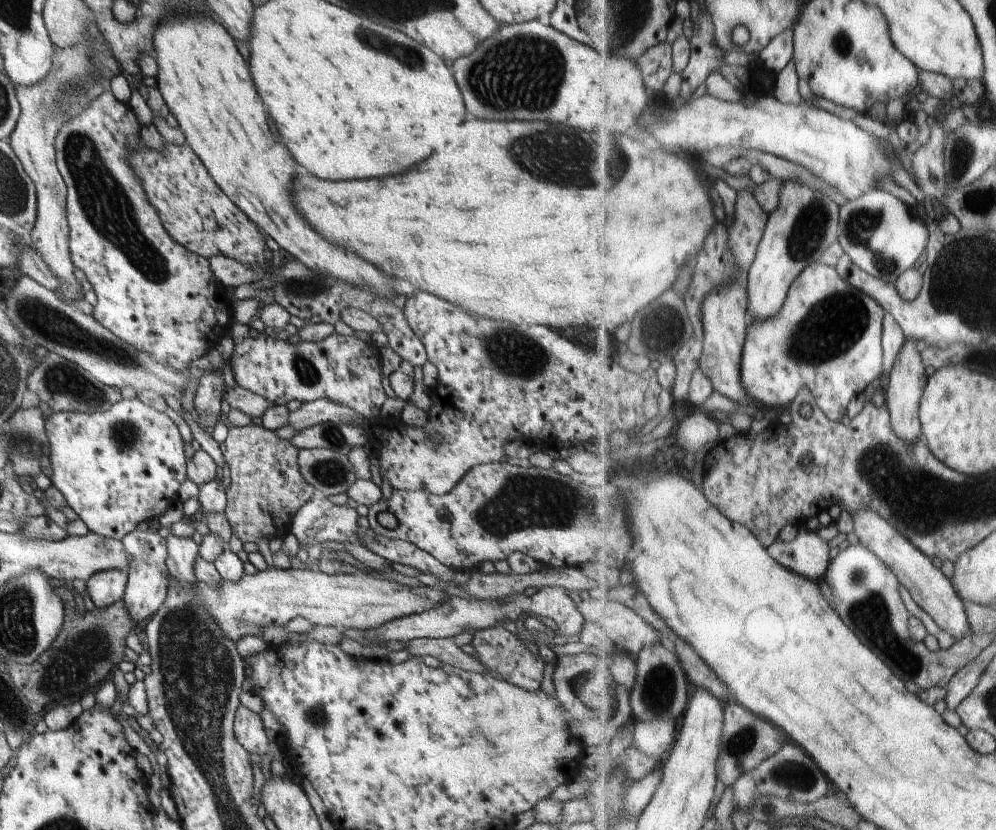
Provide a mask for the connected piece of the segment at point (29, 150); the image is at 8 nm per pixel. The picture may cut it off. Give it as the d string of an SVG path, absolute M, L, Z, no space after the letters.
M53 44L55 48L55 55L53 60L53 65L51 66L50 72L44 80L35 83L33 86L28 87L18 87L15 90L15 94L21 107L21 114L19 115L17 124L15 125L14 131L9 135L9 146L11 150L14 152L16 158L21 163L22 169L24 173L29 177L29 180L34 184L35 194L37 197L37 212L35 217L35 222L33 223L33 230L28 234L28 242L30 242L32 248L36 250L36 252L41 257L41 260L44 262L44 265L52 272L52 275L57 279L57 290L54 290L58 296L64 301L68 303L74 303L75 301L80 301L84 299L85 293L83 292L83 287L81 283L78 281L78 278L75 276L75 265L73 264L70 248L69 248L69 225L67 222L67 189L64 183L64 180L61 178L60 172L57 170L57 165L55 162L55 151L53 150L53 143L55 142L56 134L59 132L59 128L66 123L69 119L71 119L74 114L82 111L92 99L97 98L99 95L102 95L105 91L110 90L110 86L108 84L108 79L100 79L94 72L92 66L92 60L90 60L90 54L88 54L88 48L86 46L82 46L80 44L76 44L74 47L66 47L66 48L58 48L56 44Z

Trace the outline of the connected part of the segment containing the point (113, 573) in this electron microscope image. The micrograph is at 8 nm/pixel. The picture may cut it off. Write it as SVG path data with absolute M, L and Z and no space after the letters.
M109 569L94 574L87 581L86 587L96 607L105 608L122 600L127 583L126 571Z

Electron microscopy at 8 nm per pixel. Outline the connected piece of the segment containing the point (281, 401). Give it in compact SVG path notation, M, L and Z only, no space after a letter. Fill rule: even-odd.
M262 332L258 338L237 339L228 362L231 369L234 368L234 378L241 388L264 396L274 405L286 405L291 400L306 403L327 399L370 420L380 416L387 398L378 358L354 335L341 336L334 332L321 342L300 340L292 344Z

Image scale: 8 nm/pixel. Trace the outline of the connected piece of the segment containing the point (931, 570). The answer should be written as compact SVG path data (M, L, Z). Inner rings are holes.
M862 510L860 514L854 514L855 531L864 543L872 551L880 556L900 577L901 582L910 590L917 604L926 610L941 628L951 633L956 640L962 640L964 636L972 633L968 607L961 597L957 585L952 578L946 576L942 568L936 566L933 557L928 556L924 550L908 540L894 524L890 524L884 516L880 516L876 510Z

